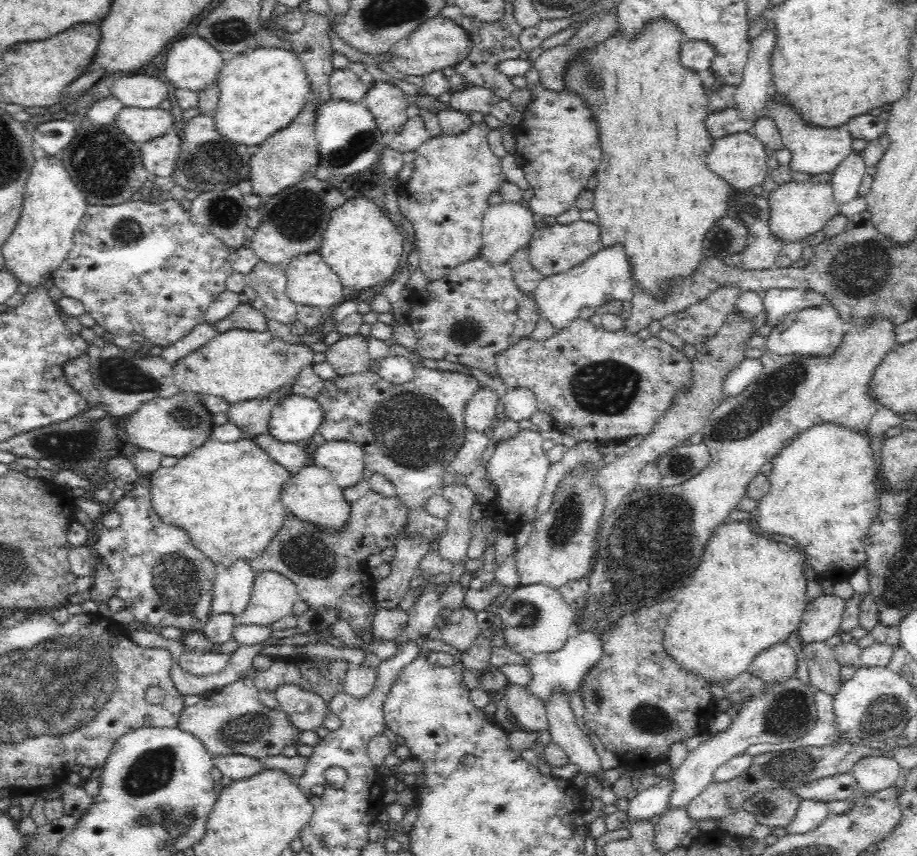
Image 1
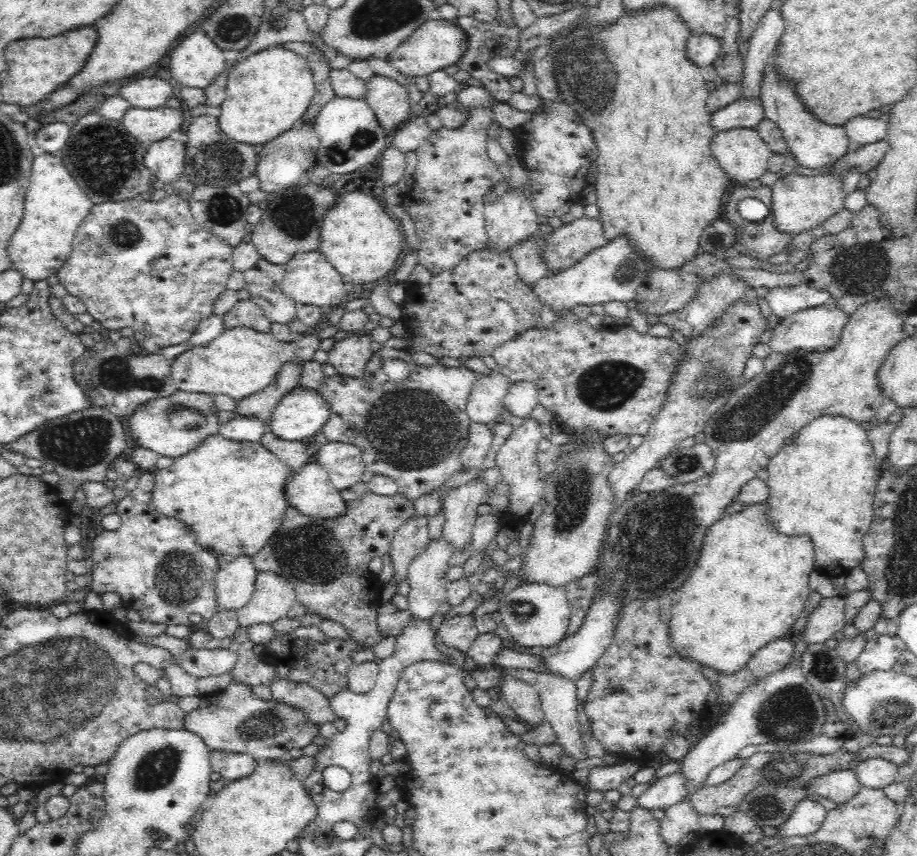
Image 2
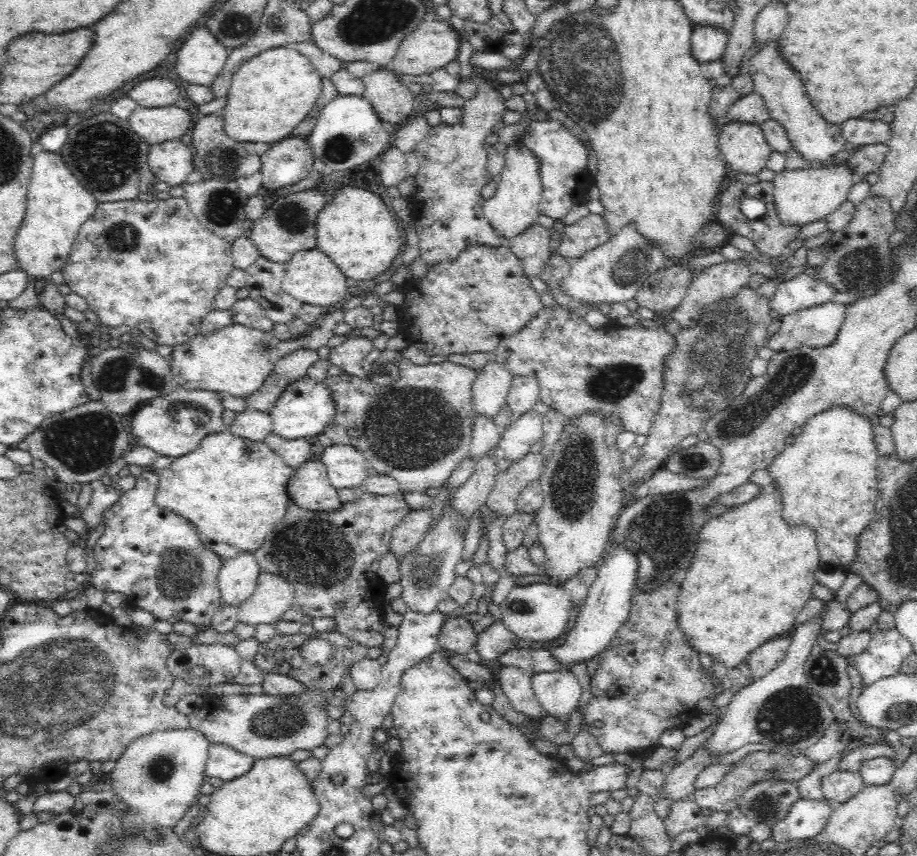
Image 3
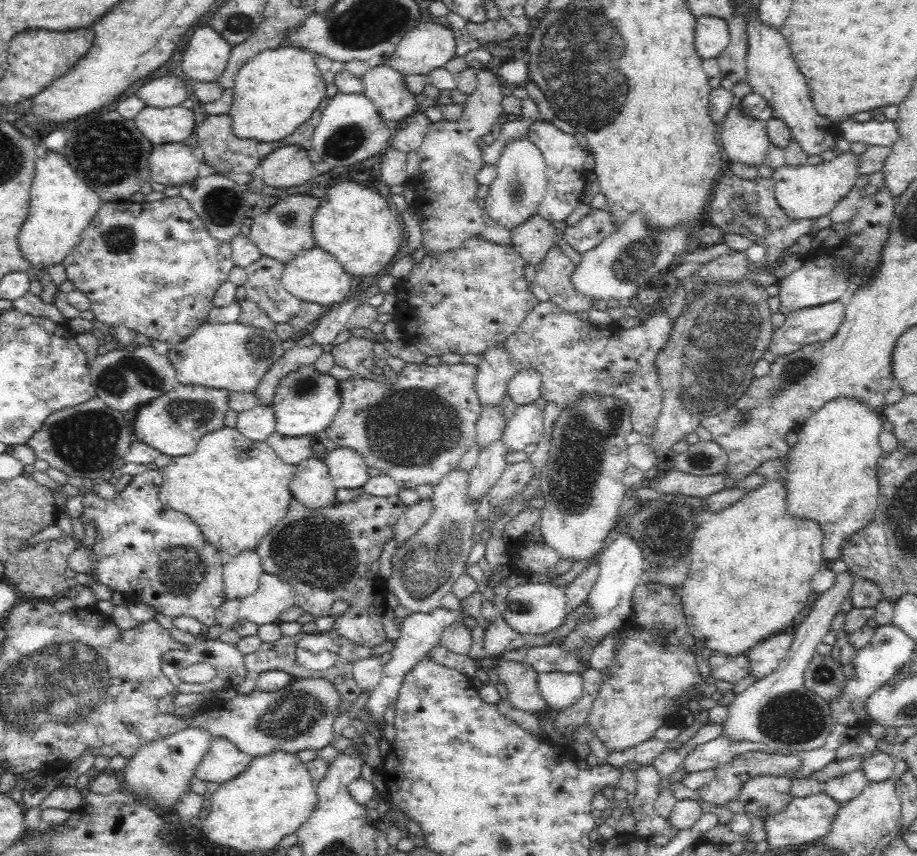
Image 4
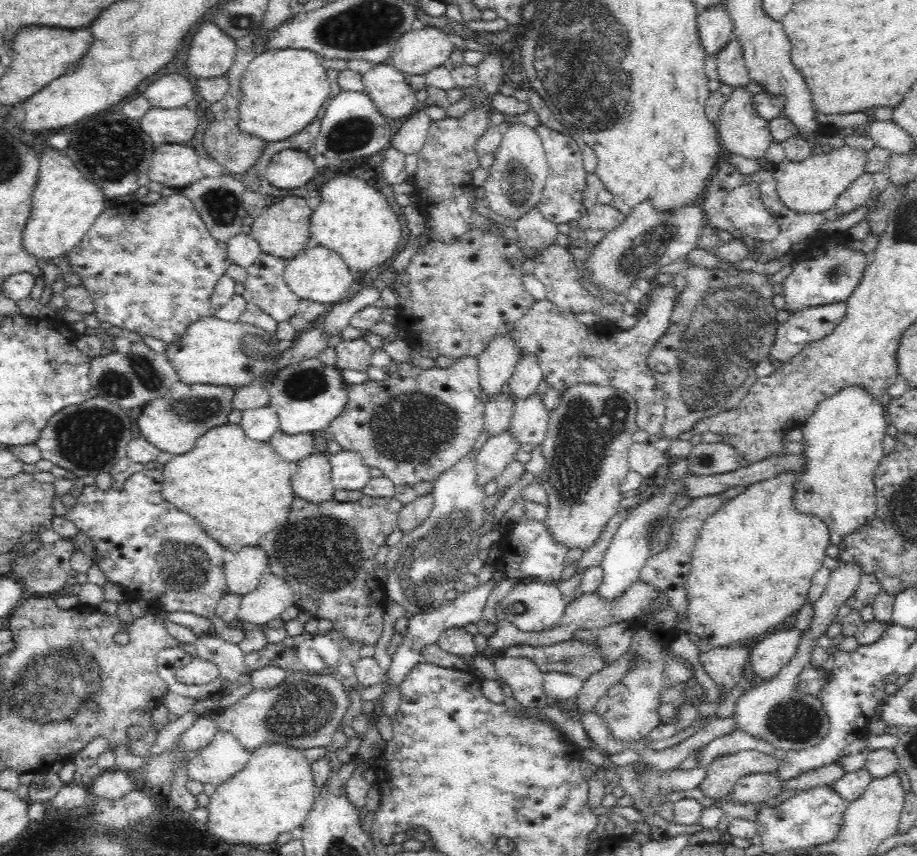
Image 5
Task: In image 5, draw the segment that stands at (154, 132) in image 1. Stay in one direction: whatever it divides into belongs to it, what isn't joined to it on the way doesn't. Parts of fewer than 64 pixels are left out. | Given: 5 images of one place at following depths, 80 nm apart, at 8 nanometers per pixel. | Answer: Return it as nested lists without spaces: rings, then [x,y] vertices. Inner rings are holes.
[[[152,107],[141,119],[146,132],[157,149],[165,144],[188,144],[197,134],[199,117],[187,107],[164,109]]]

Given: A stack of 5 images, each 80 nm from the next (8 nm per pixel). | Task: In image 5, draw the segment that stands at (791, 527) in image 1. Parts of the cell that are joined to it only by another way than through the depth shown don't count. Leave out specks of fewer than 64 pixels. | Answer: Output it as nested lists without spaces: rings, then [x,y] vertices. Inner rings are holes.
[[[852,384],[836,394],[821,400],[816,410],[807,417],[801,430],[807,458],[805,471],[799,473],[799,481],[795,484],[793,503],[798,512],[812,514],[827,524],[830,531],[830,546],[826,550],[830,558],[838,558],[840,546],[846,536],[852,534],[858,527],[872,521],[876,510],[876,497],[874,497],[873,478],[876,467],[885,455],[882,450],[884,436],[887,435],[887,426],[890,424],[885,412],[886,400],[876,398],[861,384]]]

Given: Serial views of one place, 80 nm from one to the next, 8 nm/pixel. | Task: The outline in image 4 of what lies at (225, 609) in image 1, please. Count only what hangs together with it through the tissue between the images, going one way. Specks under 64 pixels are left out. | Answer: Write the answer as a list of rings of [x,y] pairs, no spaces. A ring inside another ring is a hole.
[[[251,549],[240,552],[234,560],[223,566],[224,589],[226,599],[244,599],[259,586],[260,576],[264,573],[262,559]]]

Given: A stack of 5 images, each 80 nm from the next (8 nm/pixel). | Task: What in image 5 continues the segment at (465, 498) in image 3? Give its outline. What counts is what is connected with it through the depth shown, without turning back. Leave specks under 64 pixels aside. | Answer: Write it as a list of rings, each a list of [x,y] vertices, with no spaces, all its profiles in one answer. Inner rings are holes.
[[[509,429],[491,436],[477,452],[477,482],[485,485],[497,477],[520,450],[520,442],[509,434]]]

